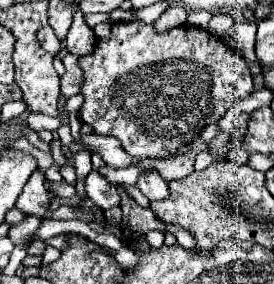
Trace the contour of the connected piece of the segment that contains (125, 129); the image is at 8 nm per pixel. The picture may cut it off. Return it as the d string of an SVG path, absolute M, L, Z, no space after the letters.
M126 21L126 23L114 23L112 25L112 37L98 43L96 51L88 57L80 59L80 67L84 69L84 85L82 85L82 95L84 95L84 105L80 107L80 119L84 123L88 123L92 127L92 131L96 135L112 135L122 143L122 149L138 159L166 159L170 155L176 155L176 151L194 141L210 123L218 123L222 119L222 115L234 105L234 101L244 99L252 93L252 75L250 69L246 65L246 61L242 59L242 55L238 55L234 49L230 49L220 37L212 35L206 29L200 27L172 27L164 33L158 33L154 29L154 25L144 25L142 21Z

